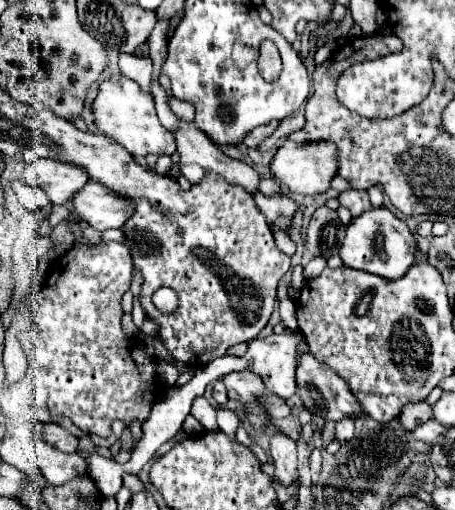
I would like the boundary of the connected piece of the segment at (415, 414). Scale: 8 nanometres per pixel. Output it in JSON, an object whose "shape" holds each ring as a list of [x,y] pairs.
{"shape":[[[415,402],[415,404],[405,404],[403,412],[397,416],[399,424],[403,424],[403,428],[413,430],[417,424],[423,424],[431,418],[431,406],[427,402]]]}

